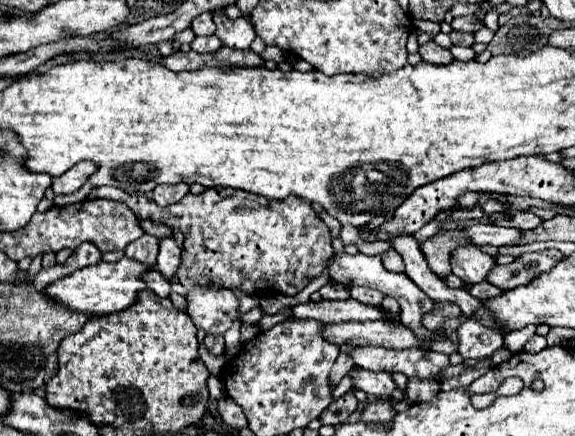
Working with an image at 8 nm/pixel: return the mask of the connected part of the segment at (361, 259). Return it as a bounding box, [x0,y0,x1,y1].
[330,253,434,349]

